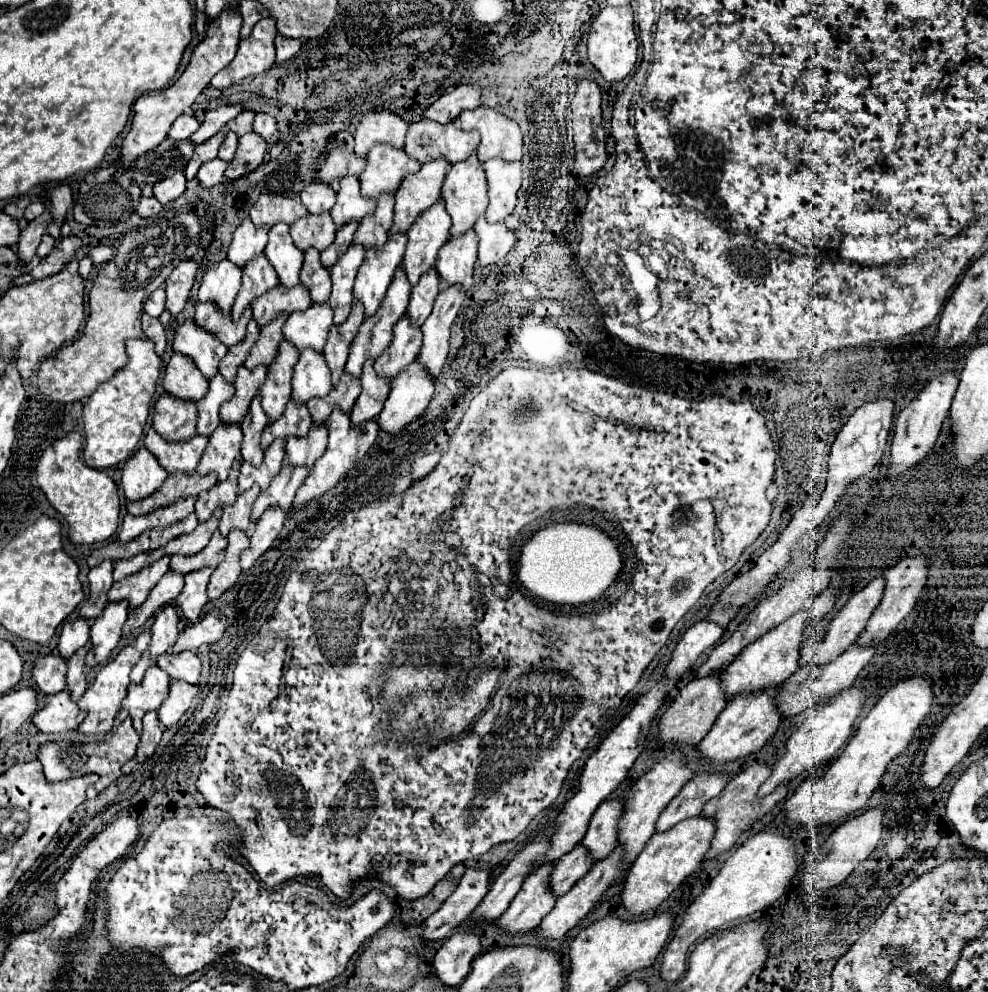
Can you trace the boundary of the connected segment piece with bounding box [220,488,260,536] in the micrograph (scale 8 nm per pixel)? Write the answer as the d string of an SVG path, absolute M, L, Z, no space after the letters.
M250 488L242 494L238 494L234 506L224 506L224 514L220 518L220 534L228 536L232 528L248 530L250 528L250 510L254 500L258 498L260 488Z

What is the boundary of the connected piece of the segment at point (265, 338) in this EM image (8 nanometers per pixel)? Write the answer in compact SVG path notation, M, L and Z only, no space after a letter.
M278 316L278 320L272 320L266 328L260 330L260 338L254 344L250 356L246 358L246 368L266 366L270 368L278 356L278 346L282 342L282 326L286 322L286 316Z

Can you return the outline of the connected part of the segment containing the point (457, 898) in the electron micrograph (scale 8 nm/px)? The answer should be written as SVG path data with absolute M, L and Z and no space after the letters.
M466 868L458 888L424 922L422 936L428 940L444 940L456 926L464 924L490 890L490 876L492 872L486 868Z

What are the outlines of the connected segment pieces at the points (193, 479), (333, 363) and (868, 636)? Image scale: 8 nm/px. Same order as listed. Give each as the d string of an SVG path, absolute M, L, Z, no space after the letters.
M168 476L162 484L162 488L146 498L140 500L138 504L130 504L130 500L126 502L128 514L130 516L146 516L158 508L164 508L176 500L184 500L184 498L196 498L202 490L210 490L216 484L216 476Z
M352 306L352 312L348 316L348 320L330 330L330 340L326 342L326 352L324 352L324 358L326 358L326 364L332 372L332 386L338 384L342 372L344 372L344 366L348 362L348 352L350 352L350 344L352 340L356 338L358 334L358 328L362 324L362 308L354 308Z
M924 554L906 556L906 558L902 558L896 566L884 568L884 572L882 572L884 578L886 578L884 598L882 598L882 602L878 604L878 608L874 610L874 614L872 614L868 626L866 626L866 632L862 632L862 636L858 638L858 644L868 646L868 644L874 644L874 642L882 642L882 640L906 618L906 614L916 606L918 596L920 596L922 590L926 588L928 572L930 572L930 564L928 564L928 558L926 558Z

